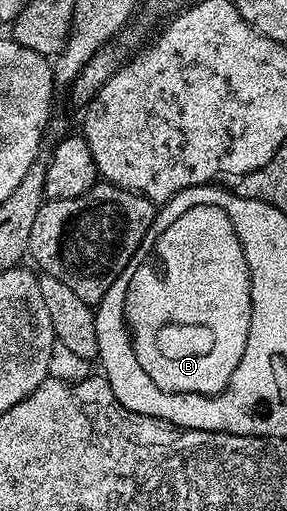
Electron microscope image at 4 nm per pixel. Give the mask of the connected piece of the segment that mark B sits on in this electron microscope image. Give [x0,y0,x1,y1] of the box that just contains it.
[111,196,251,396]

